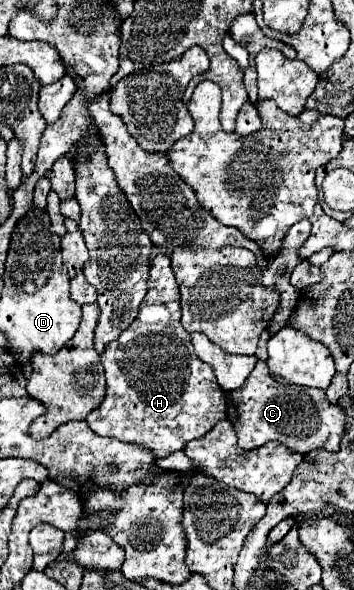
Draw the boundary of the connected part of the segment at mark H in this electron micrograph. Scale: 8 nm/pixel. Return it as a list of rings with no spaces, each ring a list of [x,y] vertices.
[[[158,255],[150,267],[148,293],[140,305],[140,313],[120,339],[110,343],[102,353],[102,365],[106,371],[106,397],[102,405],[88,415],[88,427],[102,437],[114,437],[118,441],[136,443],[152,451],[154,457],[168,457],[174,451],[182,451],[188,441],[204,437],[216,421],[226,417],[226,401],[216,375],[208,363],[202,363],[192,347],[186,331],[174,331],[180,323],[180,293],[170,267],[168,255]]]

